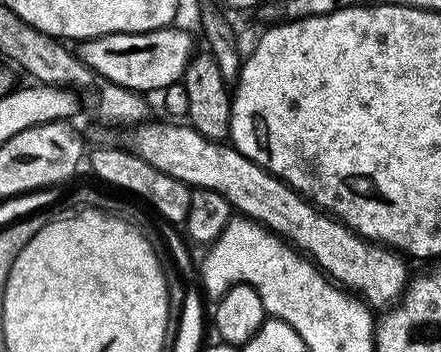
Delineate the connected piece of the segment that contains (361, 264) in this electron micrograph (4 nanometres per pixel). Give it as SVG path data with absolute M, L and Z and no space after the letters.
M171 123L175 124L147 124L143 126L145 128L138 129L140 132L135 136L133 148L140 158L149 162L149 166L177 178L192 189L208 188L221 194L231 203L236 213L274 232L292 248L310 258L315 267L326 273L336 285L358 296L372 309L386 309L408 291L408 261L398 251L363 239L358 232L342 224L334 216L316 208L307 197L300 196L284 180L242 156L233 146L206 140L197 129L186 123Z

